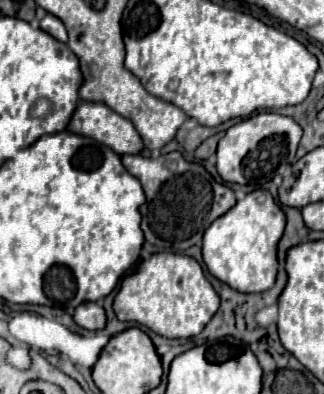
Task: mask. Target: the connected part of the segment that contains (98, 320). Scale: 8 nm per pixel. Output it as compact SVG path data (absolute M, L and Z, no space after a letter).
M84 302L76 308L74 320L86 330L102 330L106 326L106 312L100 302Z

